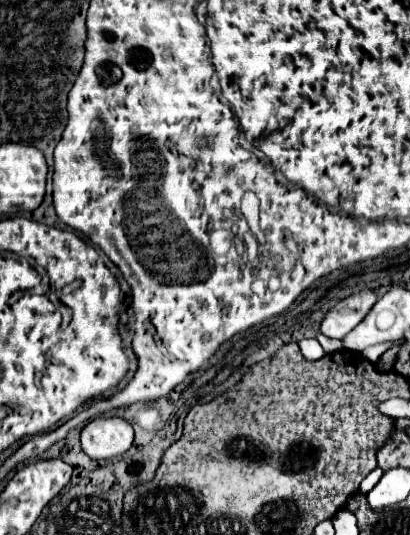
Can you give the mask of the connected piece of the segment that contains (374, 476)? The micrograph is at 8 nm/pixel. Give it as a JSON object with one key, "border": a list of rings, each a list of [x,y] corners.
{"border":[[[376,467],[374,471],[370,471],[370,473],[368,473],[368,477],[362,481],[362,485],[360,485],[360,491],[366,495],[366,493],[368,493],[368,491],[370,491],[370,489],[372,489],[372,487],[374,487],[378,481],[380,481],[382,473],[384,473],[384,471],[382,471],[380,467]]]}

